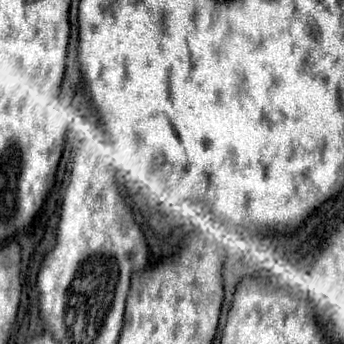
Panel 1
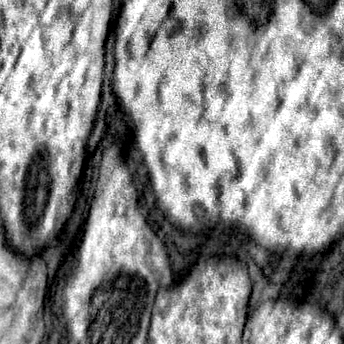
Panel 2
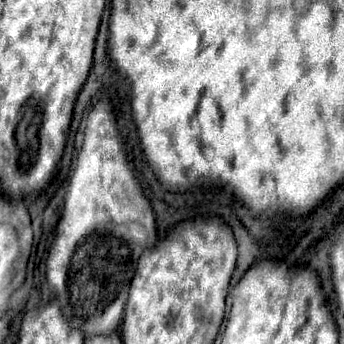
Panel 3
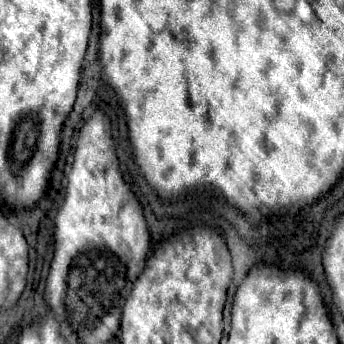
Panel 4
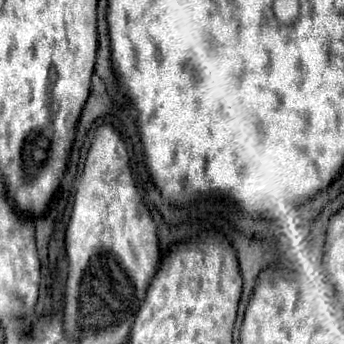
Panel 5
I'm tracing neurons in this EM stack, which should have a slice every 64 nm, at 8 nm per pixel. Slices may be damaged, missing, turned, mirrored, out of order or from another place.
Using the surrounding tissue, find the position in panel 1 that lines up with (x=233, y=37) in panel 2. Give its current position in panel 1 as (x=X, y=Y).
(x=200, y=5)

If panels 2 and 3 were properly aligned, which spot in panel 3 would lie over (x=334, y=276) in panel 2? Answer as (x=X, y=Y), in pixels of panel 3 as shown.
(x=318, y=248)

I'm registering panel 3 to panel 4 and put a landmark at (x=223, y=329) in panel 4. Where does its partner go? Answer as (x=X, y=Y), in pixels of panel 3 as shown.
(x=225, y=311)

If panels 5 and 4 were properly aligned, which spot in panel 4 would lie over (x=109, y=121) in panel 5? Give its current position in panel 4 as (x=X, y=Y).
(x=100, y=102)

